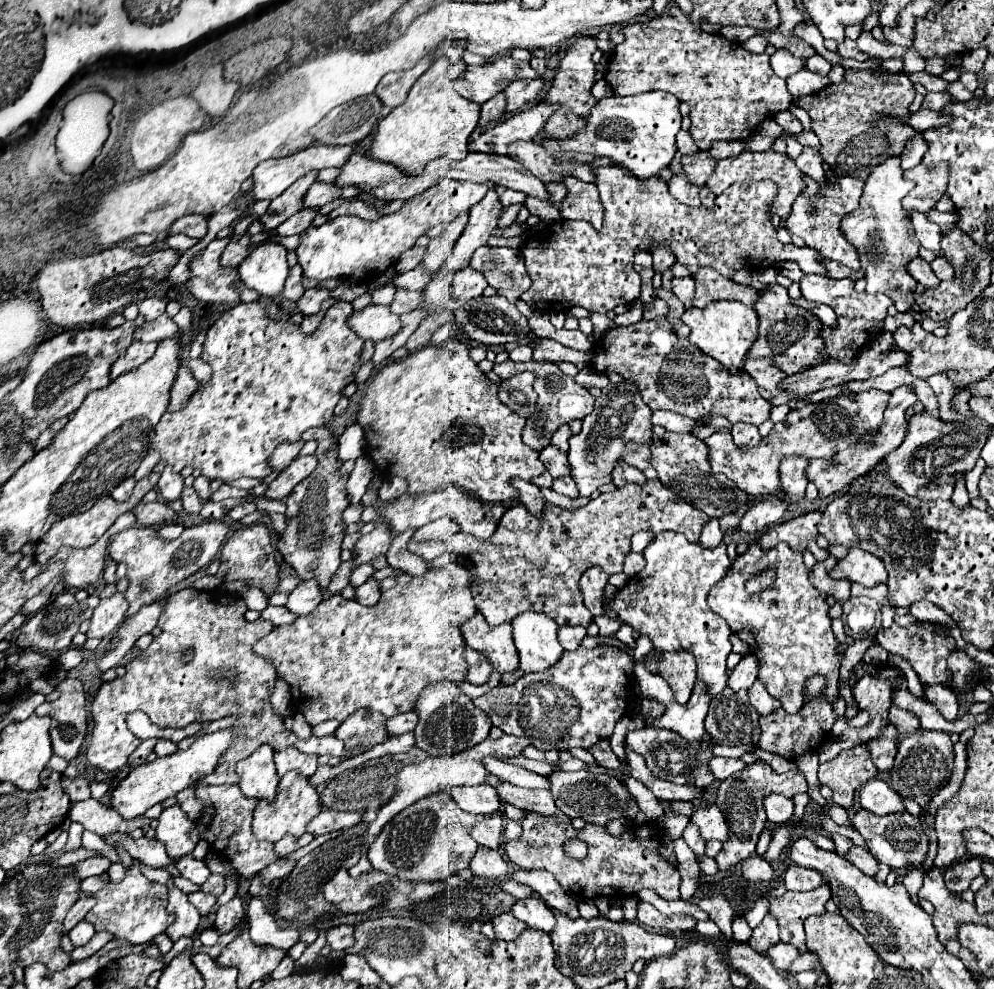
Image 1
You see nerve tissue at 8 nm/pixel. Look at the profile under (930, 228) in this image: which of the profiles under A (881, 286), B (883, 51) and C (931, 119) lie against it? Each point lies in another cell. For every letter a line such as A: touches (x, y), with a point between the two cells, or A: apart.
A: touches (912, 231)
B: apart
C: apart

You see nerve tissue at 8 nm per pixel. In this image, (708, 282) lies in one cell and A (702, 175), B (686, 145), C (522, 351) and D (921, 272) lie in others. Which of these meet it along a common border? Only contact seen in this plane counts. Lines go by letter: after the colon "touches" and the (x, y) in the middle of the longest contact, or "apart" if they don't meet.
A: apart
B: apart
C: apart
D: apart

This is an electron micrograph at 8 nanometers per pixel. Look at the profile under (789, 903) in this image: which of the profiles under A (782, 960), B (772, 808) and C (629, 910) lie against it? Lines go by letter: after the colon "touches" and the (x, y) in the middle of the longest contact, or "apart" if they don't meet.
A: touches (792, 946)
B: apart
C: apart

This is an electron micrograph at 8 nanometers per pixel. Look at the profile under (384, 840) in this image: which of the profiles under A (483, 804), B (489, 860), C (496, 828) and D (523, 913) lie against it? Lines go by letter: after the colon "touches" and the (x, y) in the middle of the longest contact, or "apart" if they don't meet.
A: touches (465, 810)
B: touches (472, 857)
C: touches (472, 829)
D: apart

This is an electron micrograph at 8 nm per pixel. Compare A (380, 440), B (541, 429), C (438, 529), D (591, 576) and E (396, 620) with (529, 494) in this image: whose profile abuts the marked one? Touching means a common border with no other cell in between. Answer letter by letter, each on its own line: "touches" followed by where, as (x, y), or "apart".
A: touches (516, 487)
B: apart
C: apart
D: apart
E: apart

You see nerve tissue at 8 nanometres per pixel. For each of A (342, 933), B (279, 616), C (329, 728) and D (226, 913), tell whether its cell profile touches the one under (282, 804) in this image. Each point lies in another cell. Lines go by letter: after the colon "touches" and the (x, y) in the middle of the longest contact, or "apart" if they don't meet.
A: apart
B: apart
C: apart
D: apart

